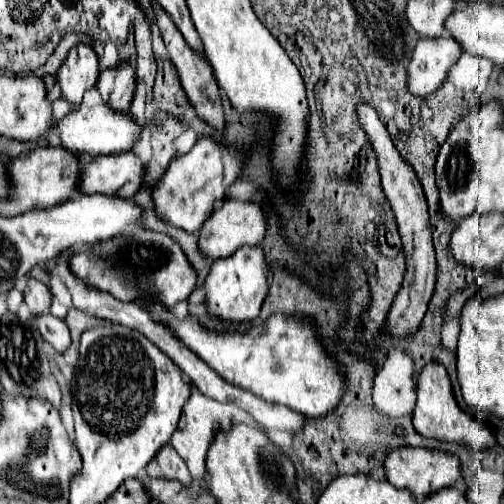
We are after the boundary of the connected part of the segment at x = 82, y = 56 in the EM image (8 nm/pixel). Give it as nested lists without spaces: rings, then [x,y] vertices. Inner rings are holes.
[[[84,43],[76,45],[56,73],[56,83],[60,85],[60,97],[70,101],[72,105],[80,105],[84,91],[96,85],[98,73],[100,67],[94,49]]]

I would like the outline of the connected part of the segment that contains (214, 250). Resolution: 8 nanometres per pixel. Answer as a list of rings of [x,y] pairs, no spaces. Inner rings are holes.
[[[228,199],[224,203],[220,203],[212,211],[210,219],[206,219],[206,223],[202,225],[202,229],[198,233],[198,251],[210,261],[224,259],[224,257],[230,257],[232,253],[236,253],[238,247],[260,245],[264,239],[264,233],[266,233],[266,217],[258,205],[248,203],[248,201]]]

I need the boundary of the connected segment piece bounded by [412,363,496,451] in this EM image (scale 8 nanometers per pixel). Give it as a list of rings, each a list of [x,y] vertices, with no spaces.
[[[428,363],[416,383],[416,393],[418,393],[418,401],[416,401],[416,409],[414,409],[414,429],[416,433],[420,433],[422,437],[430,437],[430,439],[438,439],[438,441],[446,441],[446,443],[462,443],[462,445],[470,445],[474,451],[486,451],[496,447],[496,437],[494,437],[494,429],[489,424],[476,419],[475,417],[464,413],[452,395],[452,385],[448,379],[448,373],[442,365],[438,363]]]

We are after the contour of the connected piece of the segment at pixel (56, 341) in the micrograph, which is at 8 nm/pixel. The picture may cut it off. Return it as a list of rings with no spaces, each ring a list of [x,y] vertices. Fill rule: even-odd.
[[[48,313],[44,315],[34,315],[34,321],[38,325],[38,331],[42,333],[42,337],[54,345],[54,349],[58,353],[66,351],[70,345],[70,331],[66,327],[66,323],[62,319],[56,319]]]

